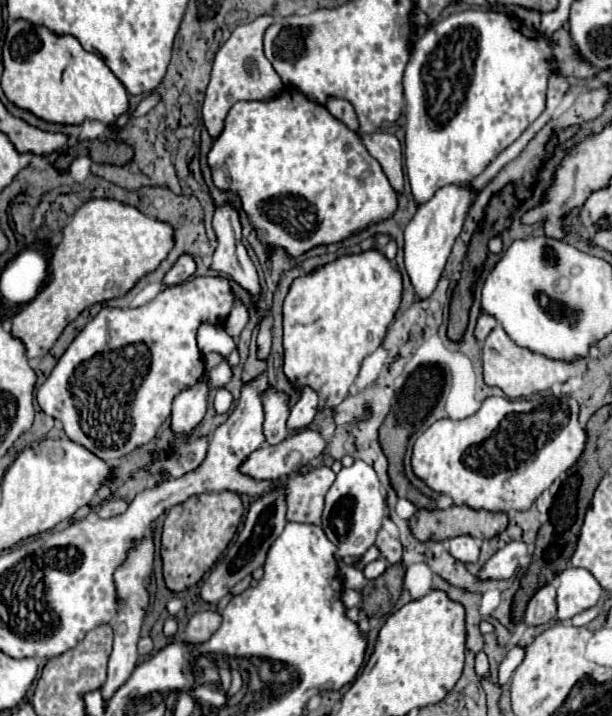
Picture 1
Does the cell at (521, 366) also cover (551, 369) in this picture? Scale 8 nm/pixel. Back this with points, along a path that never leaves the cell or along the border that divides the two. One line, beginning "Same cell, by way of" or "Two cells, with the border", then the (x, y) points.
Same cell, by way of (536, 366)

